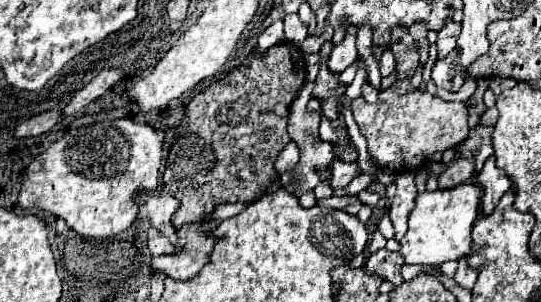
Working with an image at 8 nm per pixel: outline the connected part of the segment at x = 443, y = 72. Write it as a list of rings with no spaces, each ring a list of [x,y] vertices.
[[[458,49],[450,51],[446,59],[438,61],[432,69],[432,81],[438,89],[448,89],[448,91],[458,91],[462,81],[458,77],[450,77],[458,69]]]

